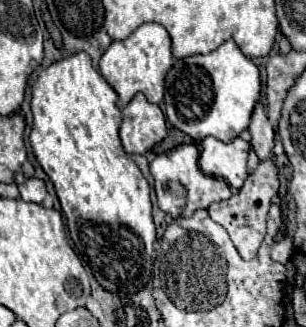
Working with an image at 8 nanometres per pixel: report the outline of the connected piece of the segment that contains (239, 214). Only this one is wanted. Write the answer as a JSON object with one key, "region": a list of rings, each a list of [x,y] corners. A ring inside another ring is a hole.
{"region":[[[270,159],[268,163],[260,163],[256,173],[248,175],[242,189],[236,195],[232,195],[226,201],[212,203],[212,207],[208,207],[208,213],[212,215],[212,219],[216,219],[216,223],[220,223],[228,231],[236,251],[244,261],[254,259],[258,253],[258,247],[266,235],[266,213],[276,193],[278,193],[278,177],[274,173],[274,163]]]}

